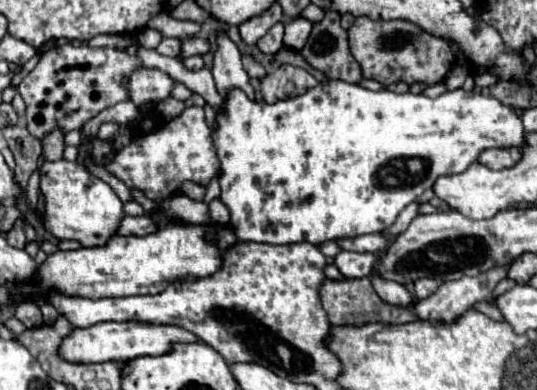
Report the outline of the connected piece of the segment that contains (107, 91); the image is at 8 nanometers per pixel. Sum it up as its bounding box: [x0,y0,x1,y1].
[18,45,142,139]

